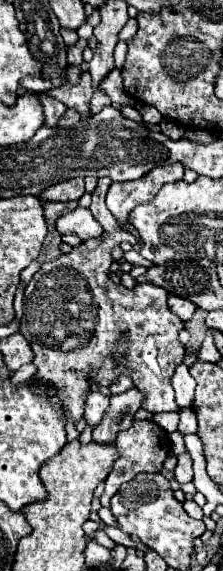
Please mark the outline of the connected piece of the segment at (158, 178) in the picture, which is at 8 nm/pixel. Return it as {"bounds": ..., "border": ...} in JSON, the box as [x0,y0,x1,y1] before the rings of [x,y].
{"bounds":[106,163,184,227],"border":[[[176,163],[176,165],[168,165],[168,167],[156,167],[148,175],[144,175],[142,179],[136,179],[136,181],[112,183],[108,189],[108,197],[106,197],[106,205],[108,205],[110,213],[124,227],[128,223],[130,211],[134,207],[148,203],[148,199],[152,199],[164,183],[180,181],[182,171],[184,171],[182,165]]]}

